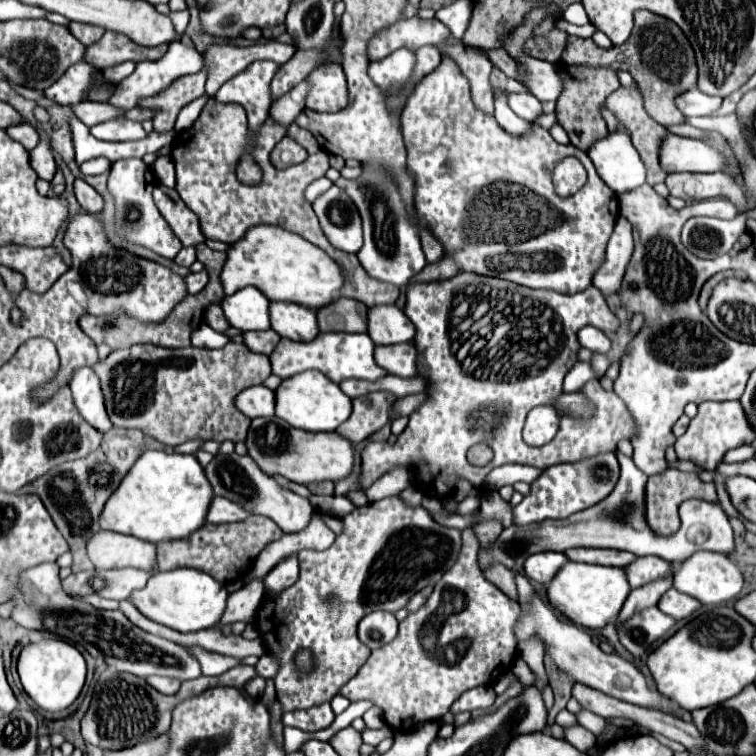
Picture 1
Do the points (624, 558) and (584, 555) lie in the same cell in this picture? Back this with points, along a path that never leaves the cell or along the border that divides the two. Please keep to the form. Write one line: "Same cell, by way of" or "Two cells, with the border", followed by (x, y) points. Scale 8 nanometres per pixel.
Same cell, by way of (604, 558)

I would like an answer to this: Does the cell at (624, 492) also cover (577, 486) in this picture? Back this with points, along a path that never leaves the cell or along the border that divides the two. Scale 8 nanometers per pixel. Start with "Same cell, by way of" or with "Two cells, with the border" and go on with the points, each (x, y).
Two cells, with the border (536, 522), (546, 521), (547, 519), (566, 519), (573, 515), (573, 513), (588, 509), (605, 499), (615, 488), (620, 477), (620, 465), (614, 452)

